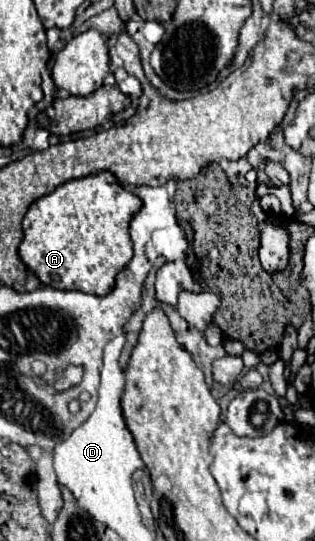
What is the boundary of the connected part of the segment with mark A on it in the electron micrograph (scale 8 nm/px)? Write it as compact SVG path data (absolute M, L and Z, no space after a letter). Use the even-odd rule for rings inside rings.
M102 171L82 179L74 179L56 187L50 195L34 201L24 217L24 239L20 243L20 259L38 275L38 279L54 289L76 289L92 295L106 295L114 289L116 275L132 259L130 221L140 211L142 201L128 189L124 189L116 175Z

